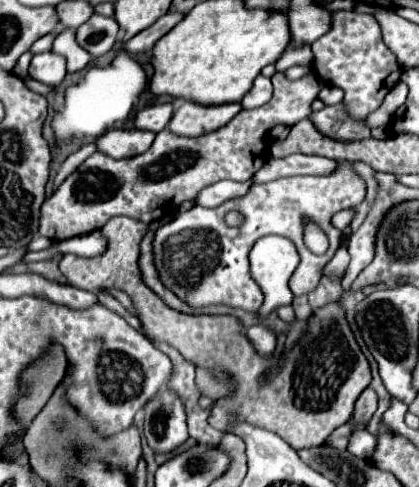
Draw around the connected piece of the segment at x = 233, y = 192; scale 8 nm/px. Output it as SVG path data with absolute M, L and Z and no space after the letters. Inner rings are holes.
M245 181L245 183L215 183L215 185L209 185L197 195L197 205L217 207L227 199L245 195L249 185L251 185L249 181Z

